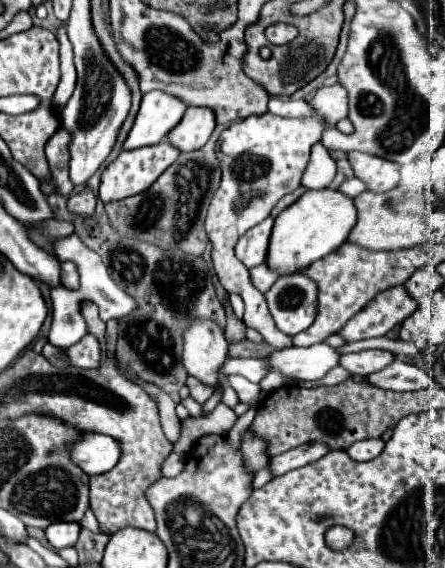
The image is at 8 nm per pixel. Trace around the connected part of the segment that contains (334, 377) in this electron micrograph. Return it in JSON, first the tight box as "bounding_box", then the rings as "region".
{"bounding_box":[302,367,352,387],"region":[[[334,367],[324,379],[320,381],[312,381],[312,383],[304,383],[302,387],[320,387],[320,385],[338,385],[340,381],[346,381],[350,379],[352,375],[348,375],[348,371],[344,367]]]}

